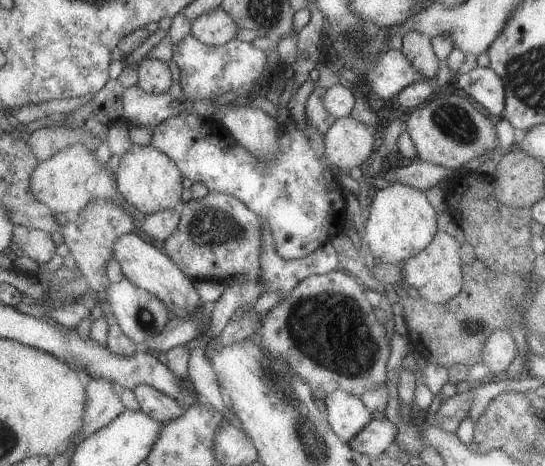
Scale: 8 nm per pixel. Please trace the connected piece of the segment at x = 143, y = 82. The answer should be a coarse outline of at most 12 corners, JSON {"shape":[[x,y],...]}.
{"shape":[[143,58],[136,86],[162,94],[171,85],[166,62]]}

